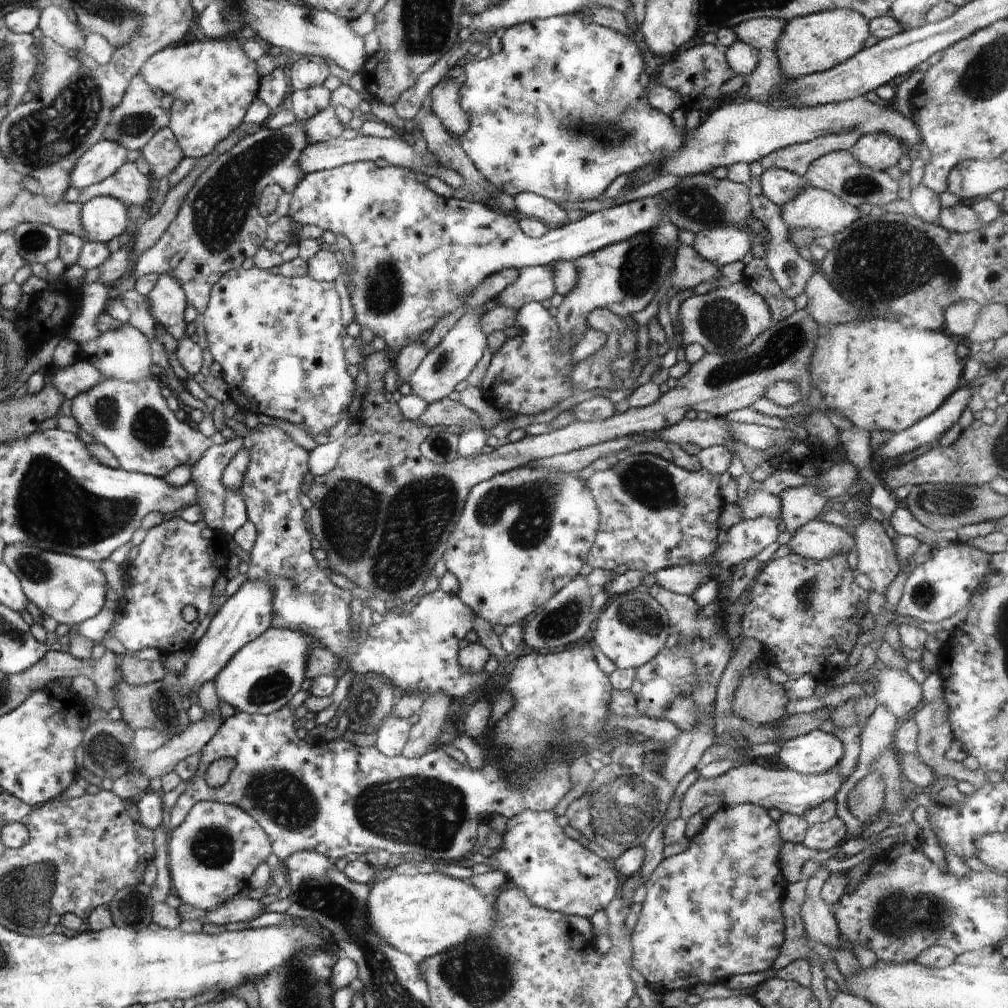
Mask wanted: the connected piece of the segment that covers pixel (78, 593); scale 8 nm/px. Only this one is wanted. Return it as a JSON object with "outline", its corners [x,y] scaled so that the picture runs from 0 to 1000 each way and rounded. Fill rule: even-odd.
{"outline":[[[24,539],[5,541],[2,558],[21,575],[21,582],[28,597],[35,599],[44,610],[50,611],[58,619],[71,622],[95,611],[105,595],[107,579],[103,569],[91,562],[91,557],[65,549],[54,550],[46,545]]]}

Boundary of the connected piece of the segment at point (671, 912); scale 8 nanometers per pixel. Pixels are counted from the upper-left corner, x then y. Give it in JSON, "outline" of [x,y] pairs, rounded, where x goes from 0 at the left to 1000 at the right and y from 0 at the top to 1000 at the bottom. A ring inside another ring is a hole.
{"outline":[[[736,797],[728,801],[714,800],[700,813],[698,821],[688,831],[685,832],[685,839],[683,839],[681,844],[657,852],[657,855],[653,857],[643,870],[643,875],[640,877],[642,888],[633,907],[631,918],[626,924],[626,938],[628,940],[626,956],[652,985],[659,986],[668,982],[679,983],[681,980],[685,980],[685,976],[690,976],[690,974],[708,976],[708,974],[714,974],[714,972],[729,966],[740,966],[766,960],[766,956],[771,951],[778,933],[778,915],[775,899],[782,873],[774,864],[774,853],[772,852],[772,845],[776,841],[776,836],[773,819],[762,809],[762,803],[746,797]]]}

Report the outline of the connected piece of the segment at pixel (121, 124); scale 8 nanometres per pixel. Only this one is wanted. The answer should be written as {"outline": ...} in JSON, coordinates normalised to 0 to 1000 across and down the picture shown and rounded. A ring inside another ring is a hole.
{"outline":[[[137,72],[132,75],[123,99],[113,107],[102,137],[120,143],[126,150],[140,149],[155,131],[168,125],[169,112],[169,109],[160,107],[159,98],[153,94],[144,77]]]}

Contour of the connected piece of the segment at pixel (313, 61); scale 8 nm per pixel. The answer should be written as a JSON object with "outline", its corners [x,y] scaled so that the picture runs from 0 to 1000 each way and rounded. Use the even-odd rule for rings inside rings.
{"outline":[[[303,55],[291,63],[285,74],[289,88],[298,89],[319,84],[327,69],[319,57]]]}

